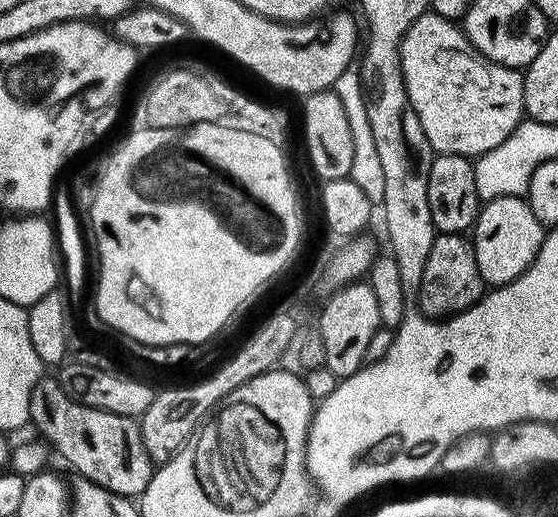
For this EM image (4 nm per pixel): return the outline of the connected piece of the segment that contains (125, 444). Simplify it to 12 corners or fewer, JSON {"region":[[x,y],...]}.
{"region":[[61,401],[37,433],[100,488],[129,498],[154,463],[141,427]]}

